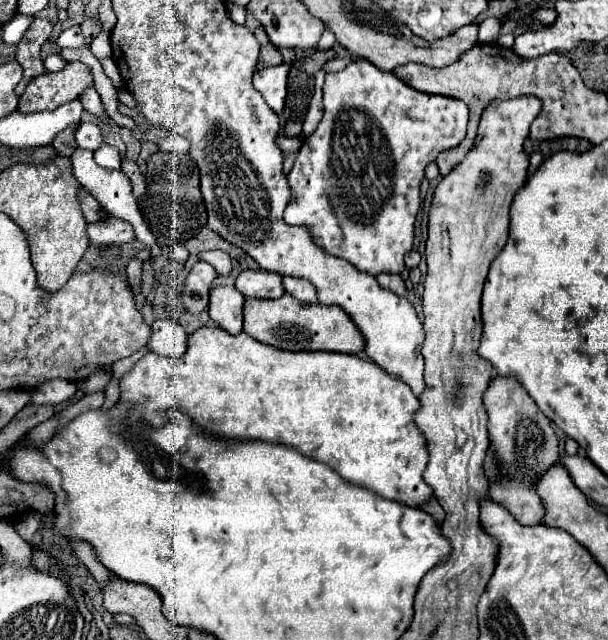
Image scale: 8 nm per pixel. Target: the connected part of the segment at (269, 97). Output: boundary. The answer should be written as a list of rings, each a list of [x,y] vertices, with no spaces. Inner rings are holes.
[[[285,62],[273,68],[263,68],[253,76],[253,86],[273,112],[281,112],[285,106],[287,76],[289,76],[289,64]]]

